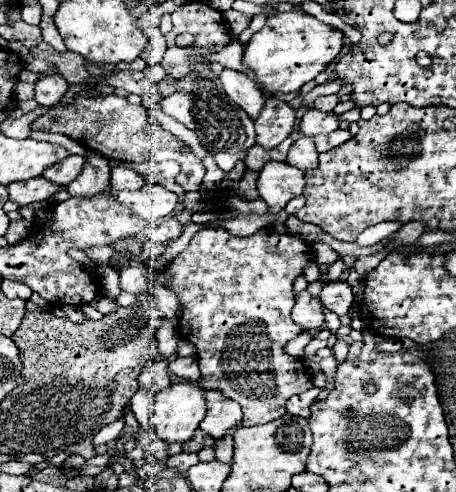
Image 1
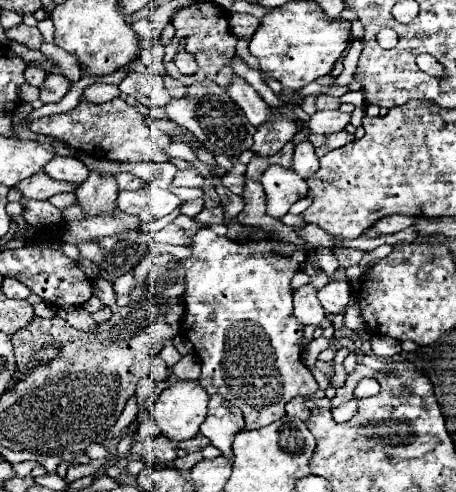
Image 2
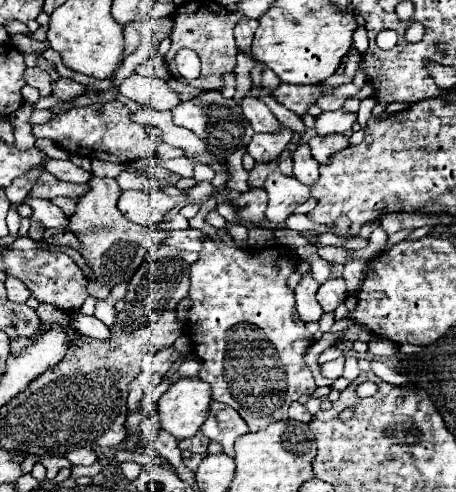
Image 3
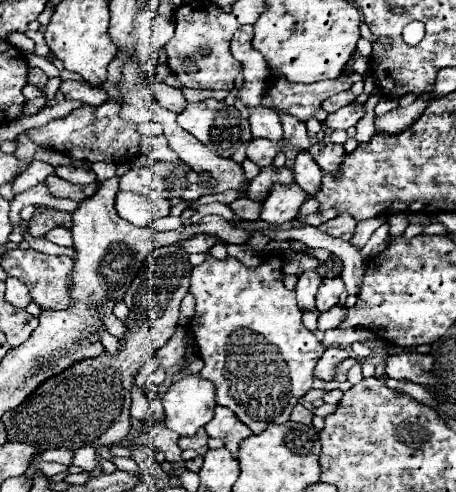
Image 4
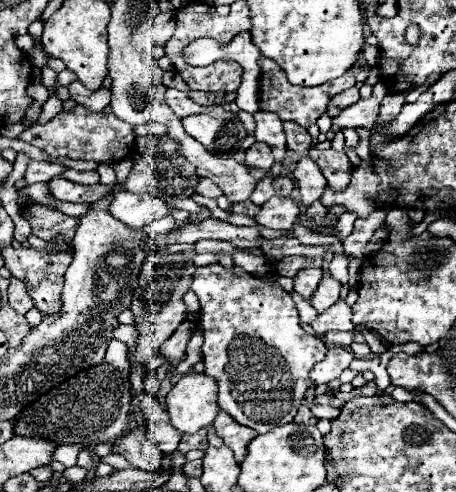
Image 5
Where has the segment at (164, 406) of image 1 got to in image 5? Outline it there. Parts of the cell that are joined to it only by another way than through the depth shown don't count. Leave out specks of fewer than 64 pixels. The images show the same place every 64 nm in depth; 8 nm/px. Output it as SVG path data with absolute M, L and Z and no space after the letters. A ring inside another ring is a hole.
M206 374L182 376L166 396L170 424L182 434L196 434L214 422L218 414L218 386Z

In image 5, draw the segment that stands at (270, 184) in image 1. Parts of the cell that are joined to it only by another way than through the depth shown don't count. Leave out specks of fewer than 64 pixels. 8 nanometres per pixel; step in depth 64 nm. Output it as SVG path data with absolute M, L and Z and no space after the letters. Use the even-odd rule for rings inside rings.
M272 196L256 214L256 222L266 226L266 228L274 228L274 230L290 230L294 220L298 218L300 208L294 196Z

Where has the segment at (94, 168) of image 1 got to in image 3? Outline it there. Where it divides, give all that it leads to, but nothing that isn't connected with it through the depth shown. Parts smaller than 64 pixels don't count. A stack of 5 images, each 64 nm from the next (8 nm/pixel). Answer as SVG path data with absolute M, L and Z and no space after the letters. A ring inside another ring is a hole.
M92 176L88 182L88 192L78 198L78 206L74 216L70 216L70 230L78 236L82 242L82 256L86 258L88 266L94 270L96 280L114 280L114 284L122 280L130 280L136 272L136 268L142 264L146 254L166 238L164 232L144 228L138 224L128 222L122 212L116 206L116 200L120 198L120 188L114 178L98 178Z

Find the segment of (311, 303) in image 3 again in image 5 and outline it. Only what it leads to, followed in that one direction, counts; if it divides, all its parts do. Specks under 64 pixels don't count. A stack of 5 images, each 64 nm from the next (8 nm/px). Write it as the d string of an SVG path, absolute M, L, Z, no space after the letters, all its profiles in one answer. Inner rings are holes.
M312 266L302 268L294 278L294 290L304 300L310 302L312 292L316 292L316 284L320 284L320 280L322 280L322 268L312 268Z

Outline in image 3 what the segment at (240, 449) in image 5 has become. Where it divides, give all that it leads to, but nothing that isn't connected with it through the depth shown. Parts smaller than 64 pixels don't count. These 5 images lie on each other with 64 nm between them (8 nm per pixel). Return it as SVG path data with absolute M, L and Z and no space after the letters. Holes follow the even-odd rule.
M212 400L212 416L202 424L202 432L210 440L222 444L222 450L228 456L234 456L234 440L246 434L248 426L232 406Z

